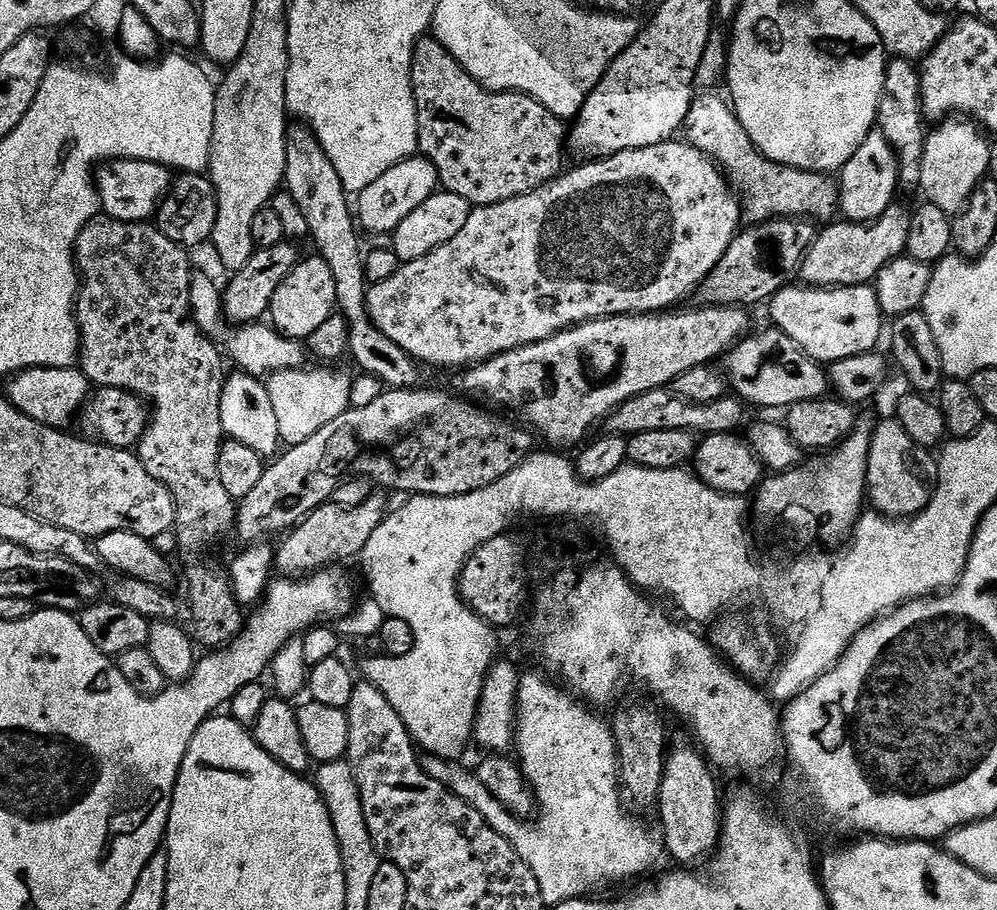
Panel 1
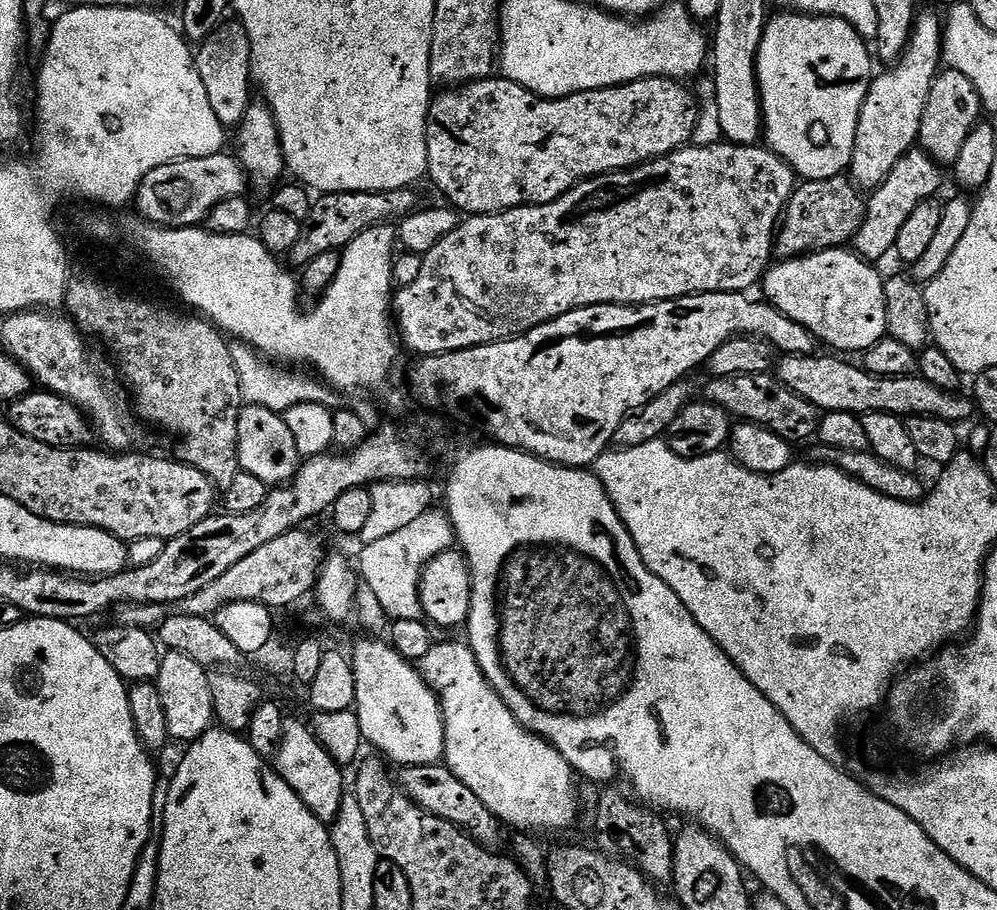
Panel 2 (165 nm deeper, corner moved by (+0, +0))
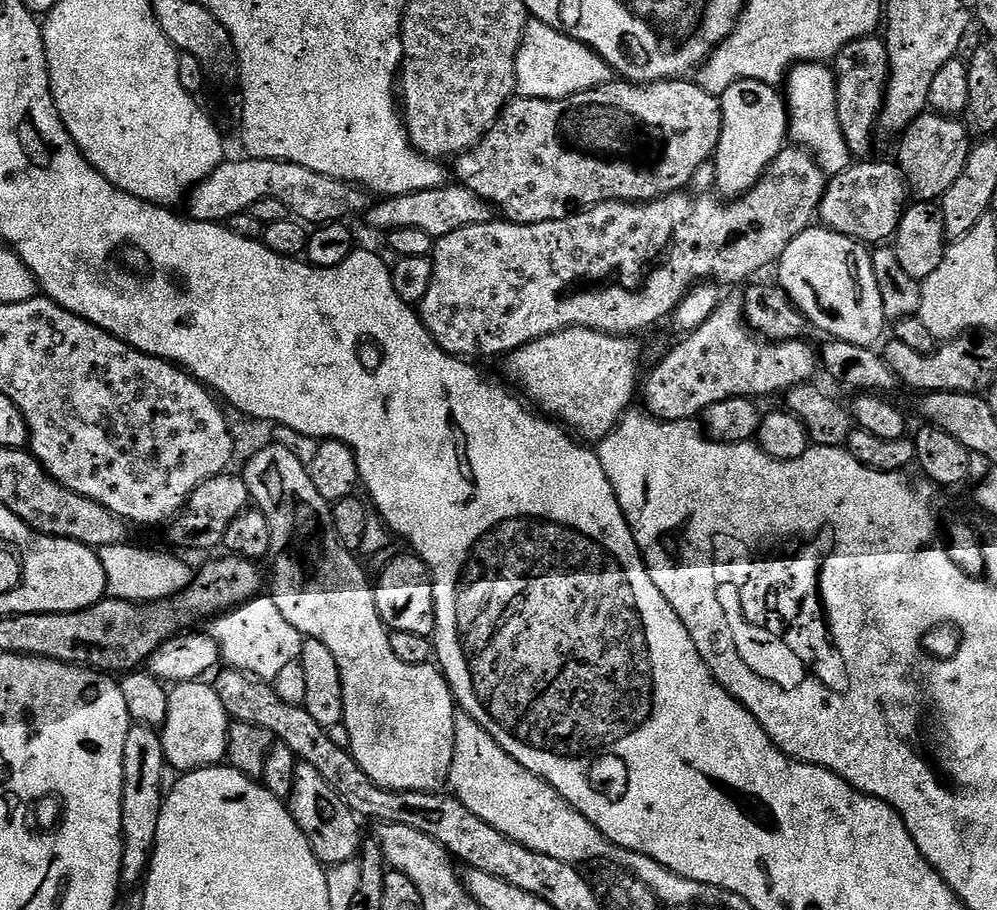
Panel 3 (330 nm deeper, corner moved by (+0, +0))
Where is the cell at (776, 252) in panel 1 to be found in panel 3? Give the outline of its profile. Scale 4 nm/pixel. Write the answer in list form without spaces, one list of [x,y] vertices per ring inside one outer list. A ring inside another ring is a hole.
[[[876,159],[853,162],[846,170],[842,170],[842,174],[831,177],[822,194],[818,213],[819,223],[823,227],[833,228],[838,234],[858,240],[865,246],[880,246],[895,237],[910,200],[908,183],[899,167],[891,159]]]

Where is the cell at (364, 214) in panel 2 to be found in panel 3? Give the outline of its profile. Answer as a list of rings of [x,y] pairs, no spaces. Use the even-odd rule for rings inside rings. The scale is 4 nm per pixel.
[[[451,183],[445,188],[417,187],[408,194],[377,199],[366,213],[369,226],[381,234],[411,228],[422,230],[422,234],[430,234],[433,241],[440,242],[446,234],[454,234],[454,230],[489,224],[494,219],[494,209],[489,200],[474,194],[474,190],[470,190],[465,184]]]

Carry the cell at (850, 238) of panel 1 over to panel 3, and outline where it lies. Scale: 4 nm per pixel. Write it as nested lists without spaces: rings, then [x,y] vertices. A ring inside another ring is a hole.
[[[925,110],[905,132],[899,133],[900,149],[895,159],[900,173],[908,183],[908,191],[917,201],[936,202],[954,186],[954,182],[966,167],[970,147],[968,129],[959,119],[944,116],[941,112]]]

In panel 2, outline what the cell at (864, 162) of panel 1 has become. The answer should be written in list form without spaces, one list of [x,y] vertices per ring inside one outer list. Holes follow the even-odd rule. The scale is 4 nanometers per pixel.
[[[921,11],[912,28],[912,37],[900,59],[875,77],[862,102],[858,118],[858,134],[854,138],[854,154],[850,176],[857,188],[875,190],[890,178],[890,170],[898,166],[900,159],[917,147],[922,126],[922,114],[926,110],[926,98],[930,98],[930,86],[934,86],[944,58],[945,21],[936,12]]]

